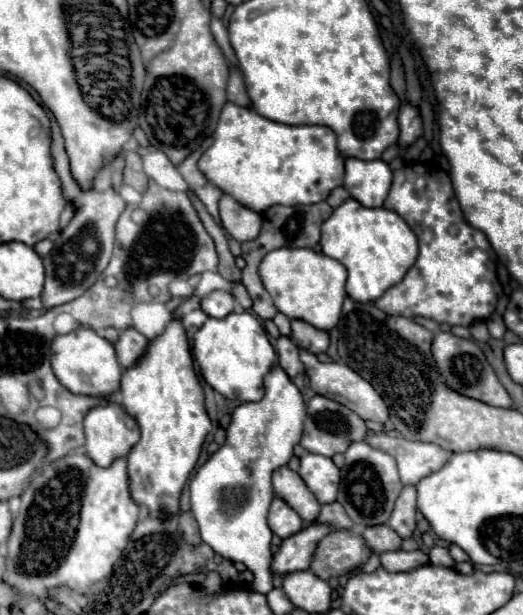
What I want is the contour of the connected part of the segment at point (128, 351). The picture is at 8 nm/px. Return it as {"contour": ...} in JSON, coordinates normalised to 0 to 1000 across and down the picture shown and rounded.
{"contour":[[[254,533],[235,537],[235,543],[228,546],[228,556],[220,559],[220,572],[224,572],[224,582],[235,592],[235,598],[254,598],[277,576],[281,559],[285,559],[285,553],[273,543],[266,543],[262,537],[254,537]]]}

